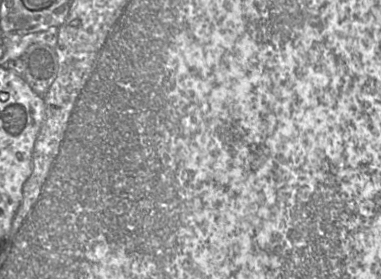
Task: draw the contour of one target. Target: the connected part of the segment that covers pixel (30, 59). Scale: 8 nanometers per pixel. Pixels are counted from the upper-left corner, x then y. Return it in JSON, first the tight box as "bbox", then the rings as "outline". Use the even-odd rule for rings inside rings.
{"bbox":[21,43,58,97],"outline":[[[34,43],[28,47],[21,58],[25,65],[24,79],[35,93],[44,97],[58,70],[55,48]]]}

